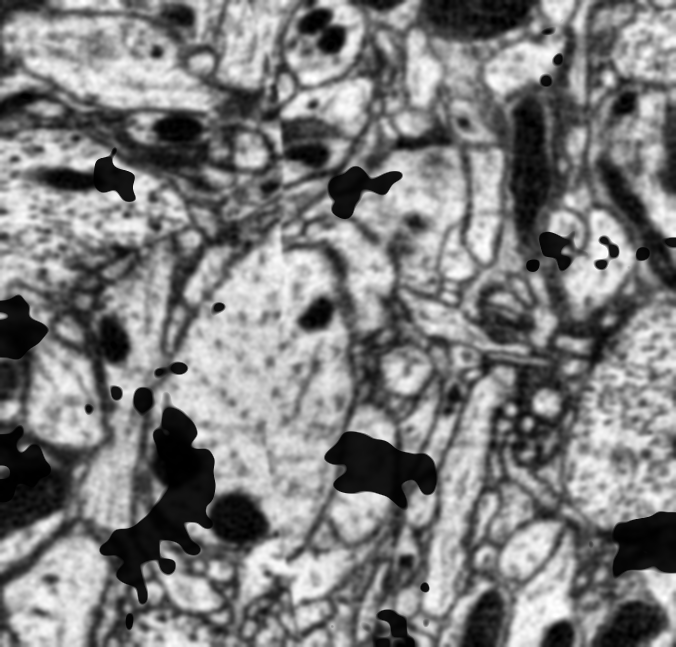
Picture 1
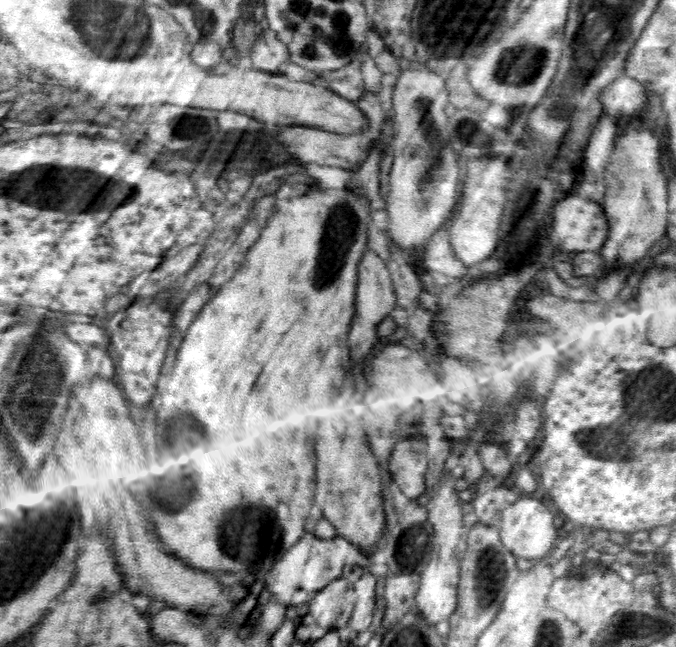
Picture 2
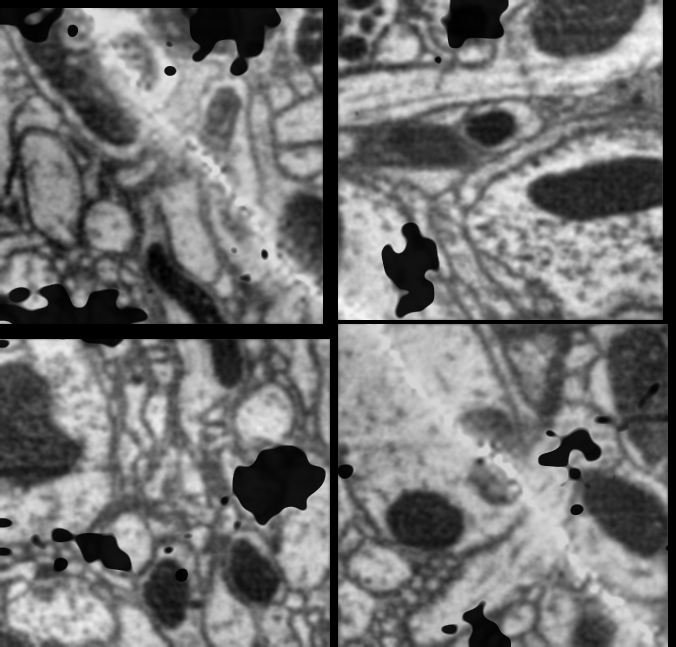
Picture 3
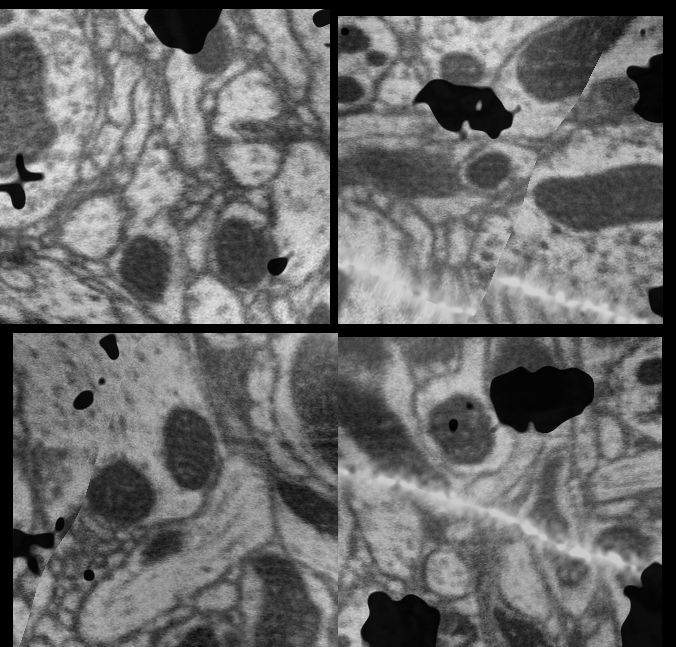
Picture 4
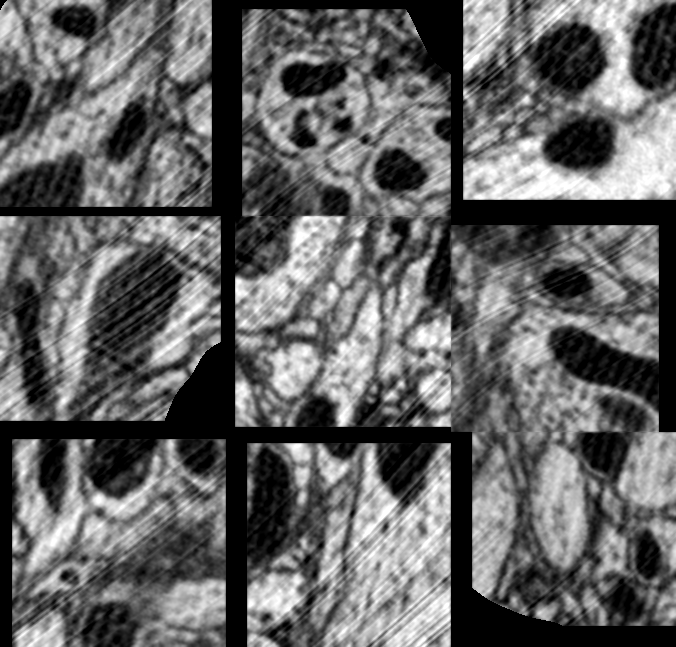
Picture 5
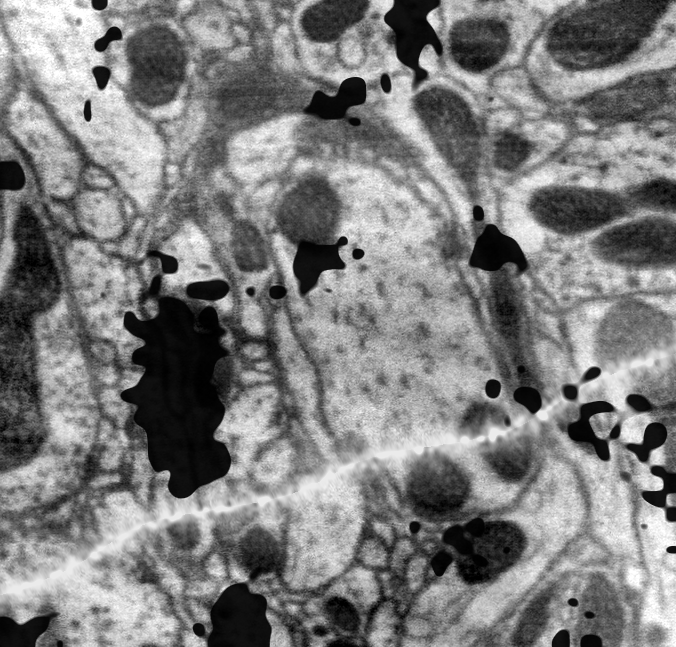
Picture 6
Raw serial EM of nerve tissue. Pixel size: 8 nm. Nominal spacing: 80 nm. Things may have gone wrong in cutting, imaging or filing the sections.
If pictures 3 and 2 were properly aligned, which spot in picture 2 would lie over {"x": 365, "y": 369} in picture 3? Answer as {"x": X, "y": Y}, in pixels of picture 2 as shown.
{"x": 304, "y": 352}

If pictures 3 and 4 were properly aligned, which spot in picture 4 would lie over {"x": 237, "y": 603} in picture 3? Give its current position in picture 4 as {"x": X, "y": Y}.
{"x": 225, "y": 286}

